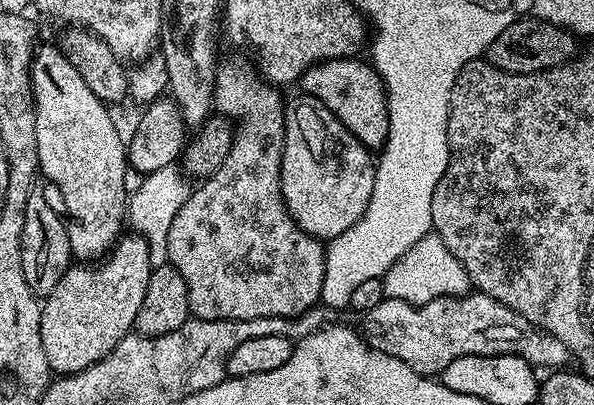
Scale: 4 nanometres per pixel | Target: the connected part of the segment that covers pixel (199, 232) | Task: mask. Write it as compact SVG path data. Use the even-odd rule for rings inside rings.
M224 59L217 65L217 72L215 74L215 84L214 84L214 105L213 107L217 109L221 115L225 116L227 120L233 122L236 127L234 128L234 141L232 146L228 150L228 158L224 158L224 162L220 162L220 170L216 170L212 175L205 177L201 181L202 184L199 188L195 187L191 191L190 196L187 198L187 201L180 207L179 213L172 219L171 228L168 230L167 234L167 252L166 259L173 268L180 270L180 274L184 278L184 282L188 286L188 302L190 303L191 313L197 319L200 320L251 320L252 318L284 318L285 320L291 319L293 317L304 314L310 308L315 307L321 301L322 298L322 287L324 286L324 270L326 269L326 253L324 251L323 241L314 239L313 236L309 236L304 230L298 228L298 223L295 222L293 217L290 216L289 209L286 208L286 202L282 197L282 151L284 150L284 134L286 133L286 104L284 99L275 85L262 79L261 75L256 71L255 65L253 63L247 62L243 64L240 60L226 60Z

